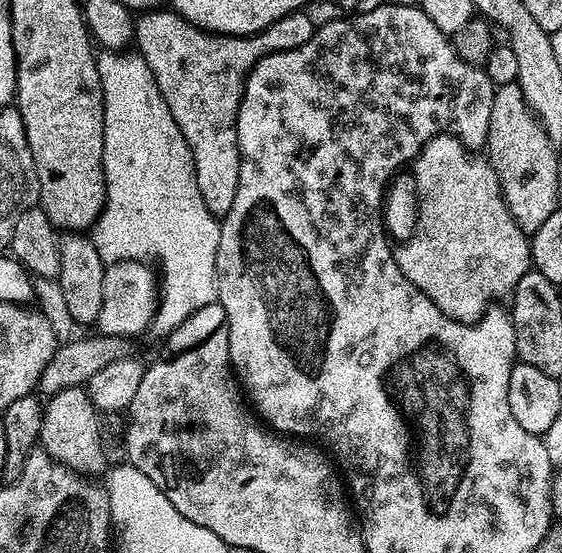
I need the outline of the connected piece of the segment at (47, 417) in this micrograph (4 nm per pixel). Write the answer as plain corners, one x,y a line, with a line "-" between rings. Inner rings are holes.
82,386
67,387
50,396
43,405
43,427
41,428
40,448
51,459
63,463
69,469
82,475
104,474
105,449
101,446
101,421
99,410
93,405
88,392

